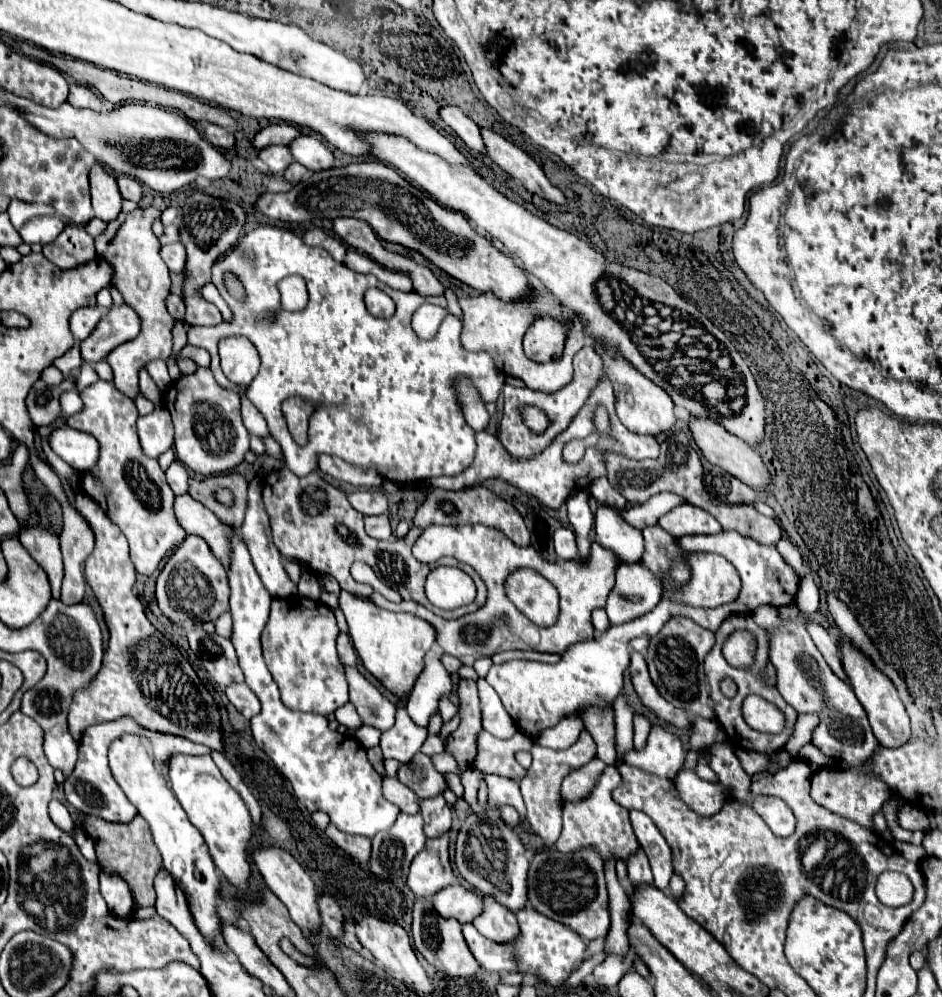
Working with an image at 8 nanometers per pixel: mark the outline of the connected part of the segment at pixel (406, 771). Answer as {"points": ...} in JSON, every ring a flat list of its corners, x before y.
{"points":[[416,753,412,761,400,765,396,775,406,787,410,787,420,799,436,797,446,789,446,781,442,773,438,773,428,755]]}

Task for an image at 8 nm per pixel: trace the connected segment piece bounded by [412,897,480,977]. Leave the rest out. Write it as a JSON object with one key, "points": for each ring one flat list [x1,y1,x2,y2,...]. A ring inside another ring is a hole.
{"points":[[416,899,414,903,414,921,412,921,412,941,414,947,424,955,424,959,434,965,438,971,452,975,452,977,472,977,478,973,480,965,474,959,474,955,470,953,464,937,462,937,462,929,460,923,454,919,444,919,436,913,436,909,432,907,430,899]]}

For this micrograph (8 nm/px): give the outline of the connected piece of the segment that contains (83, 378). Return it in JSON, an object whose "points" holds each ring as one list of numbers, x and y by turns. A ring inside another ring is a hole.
{"points":[[83,362,80,368,80,373,77,375,77,389,79,392,84,390,84,387,95,383,99,379,95,370,86,362]]}

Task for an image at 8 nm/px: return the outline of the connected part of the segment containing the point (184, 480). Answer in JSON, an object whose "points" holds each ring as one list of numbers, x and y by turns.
{"points":[[174,461,168,469,166,469,166,481,172,487,172,491,176,495,182,495,188,491,188,471,180,461]]}

